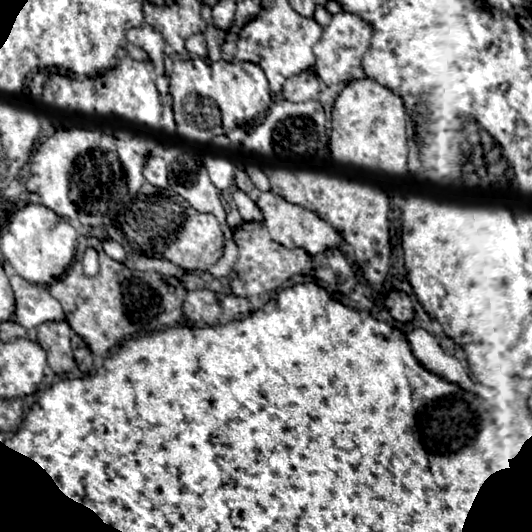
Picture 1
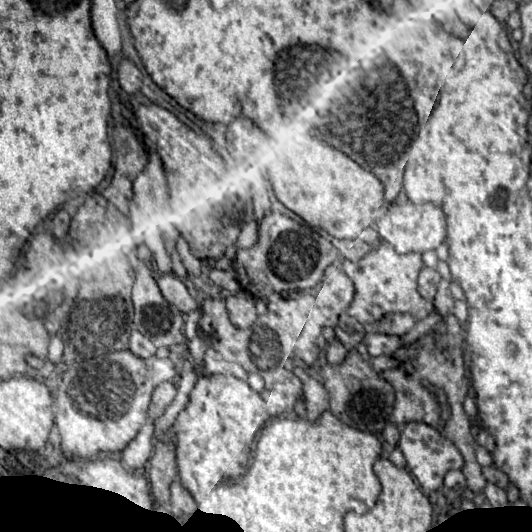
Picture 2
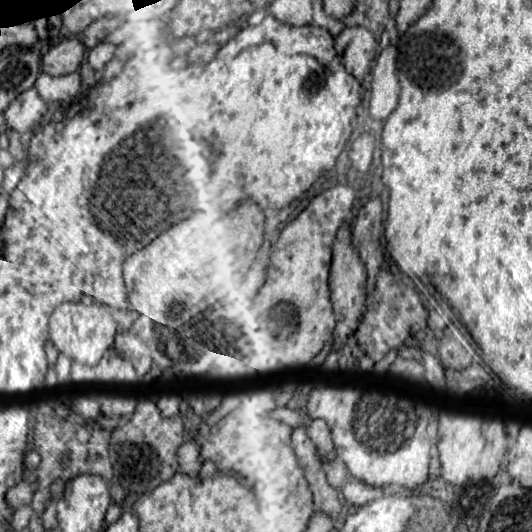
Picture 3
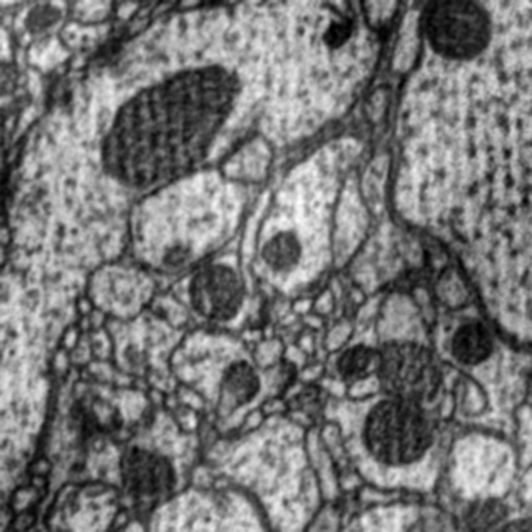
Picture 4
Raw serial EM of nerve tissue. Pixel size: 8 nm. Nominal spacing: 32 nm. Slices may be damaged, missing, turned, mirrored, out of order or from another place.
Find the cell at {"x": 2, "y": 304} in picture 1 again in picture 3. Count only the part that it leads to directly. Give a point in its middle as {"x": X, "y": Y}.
{"x": 524, "y": 458}

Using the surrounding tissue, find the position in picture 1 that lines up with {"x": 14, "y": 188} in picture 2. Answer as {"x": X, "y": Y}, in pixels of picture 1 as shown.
{"x": 245, "y": 364}

